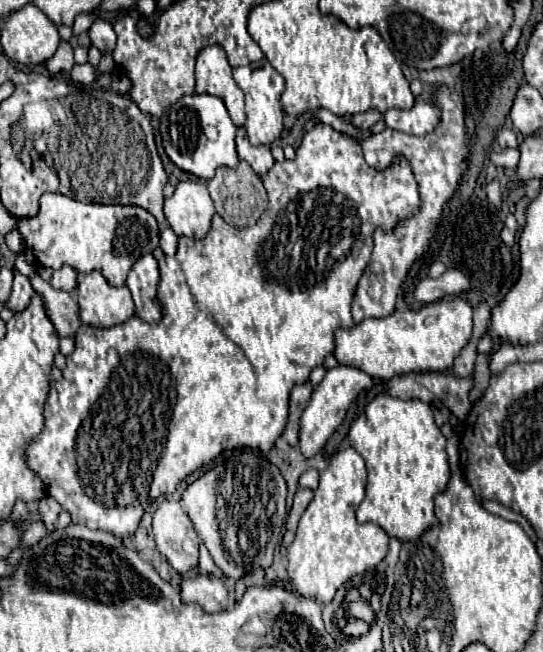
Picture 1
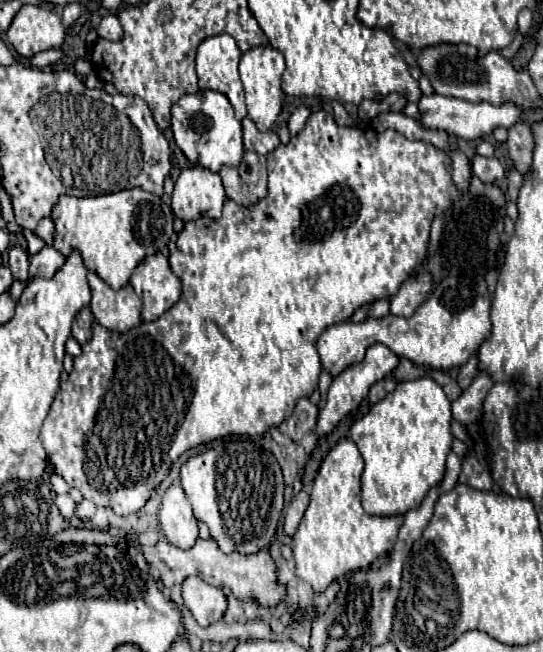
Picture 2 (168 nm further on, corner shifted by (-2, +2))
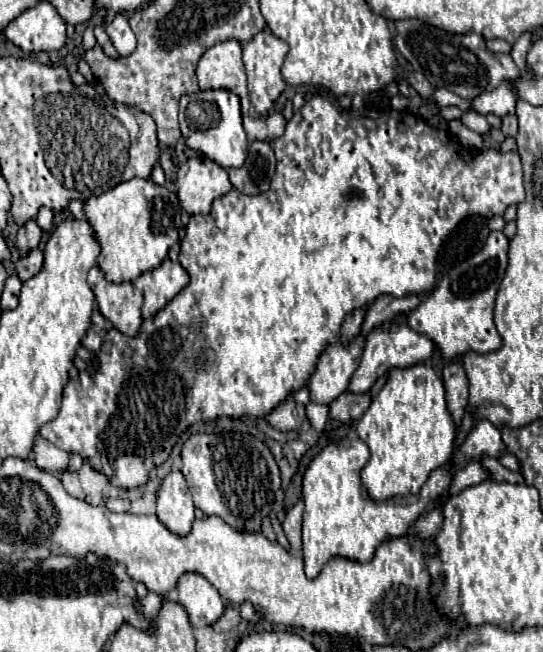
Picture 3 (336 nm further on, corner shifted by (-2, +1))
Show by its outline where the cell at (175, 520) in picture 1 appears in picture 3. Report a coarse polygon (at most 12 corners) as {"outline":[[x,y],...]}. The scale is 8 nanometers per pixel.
{"outline":[[180,470],[158,490],[156,514],[174,534],[188,534],[194,504]]}

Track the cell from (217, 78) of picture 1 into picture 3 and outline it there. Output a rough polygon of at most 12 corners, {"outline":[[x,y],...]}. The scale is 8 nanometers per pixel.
{"outline":[[226,40],[198,62],[200,90],[238,94],[250,114],[240,42]]}

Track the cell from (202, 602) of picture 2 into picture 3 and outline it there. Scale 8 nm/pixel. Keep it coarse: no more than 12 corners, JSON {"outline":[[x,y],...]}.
{"outline":[[196,572],[176,590],[194,628],[214,624],[226,608],[218,590]]}

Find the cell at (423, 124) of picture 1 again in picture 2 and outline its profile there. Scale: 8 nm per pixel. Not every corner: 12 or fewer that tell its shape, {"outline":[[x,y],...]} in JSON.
{"outline":[[422,95],[418,121],[462,139],[512,127],[522,111],[510,103],[470,103]]}

